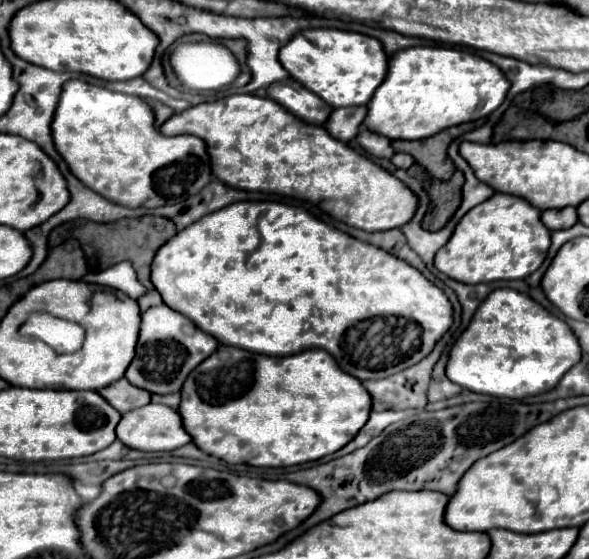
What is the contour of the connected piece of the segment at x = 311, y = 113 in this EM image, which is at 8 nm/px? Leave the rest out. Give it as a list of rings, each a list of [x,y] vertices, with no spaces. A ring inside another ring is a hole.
[[[291,77],[285,81],[271,83],[267,87],[267,97],[283,105],[285,109],[289,109],[289,113],[299,117],[301,121],[307,121],[313,125],[323,125],[333,111],[325,101],[319,101],[319,97],[303,89],[303,85],[299,85]]]

